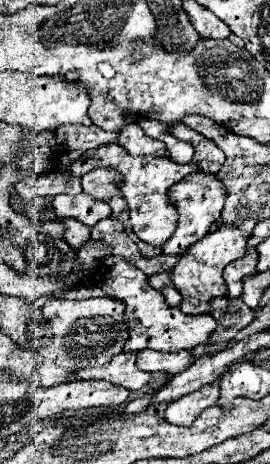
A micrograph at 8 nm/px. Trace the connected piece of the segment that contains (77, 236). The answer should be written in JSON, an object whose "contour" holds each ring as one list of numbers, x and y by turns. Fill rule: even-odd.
{"contour":[[66,218,62,220,64,226,66,226,66,232,64,232,64,240,70,244,70,248,78,250,80,246,84,246,84,242,90,240,90,226,84,226,80,224,78,220,74,218]]}

